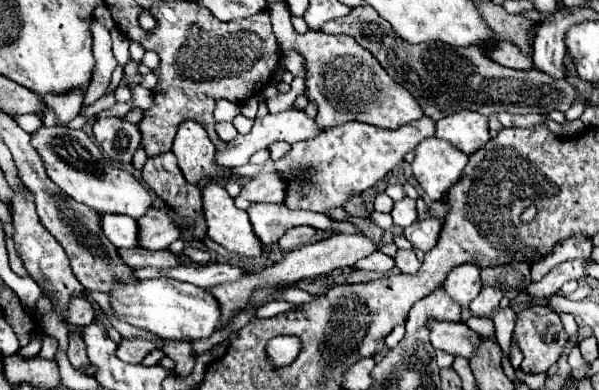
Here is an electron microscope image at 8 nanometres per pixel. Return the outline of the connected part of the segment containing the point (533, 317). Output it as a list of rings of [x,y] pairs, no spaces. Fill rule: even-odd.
[[[532,305],[532,307],[518,313],[514,337],[516,337],[516,341],[524,353],[524,361],[522,361],[524,373],[548,371],[558,361],[558,357],[564,353],[564,345],[568,341],[568,335],[564,331],[560,315],[554,313],[550,307],[544,307],[544,305]]]

